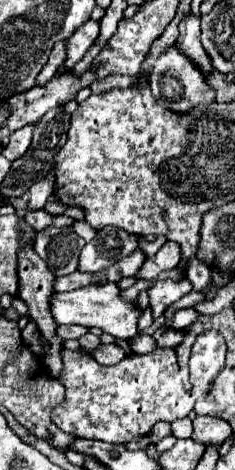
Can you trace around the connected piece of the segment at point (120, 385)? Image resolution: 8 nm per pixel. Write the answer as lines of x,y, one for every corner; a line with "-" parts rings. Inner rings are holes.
64,348
62,360
64,368
58,374
58,382
66,388
66,396
50,416
52,424
76,438
128,444
138,436
150,434
156,422
186,418
192,410
194,402
184,388
172,348
156,348
144,356
130,354
114,366
102,366
86,352

